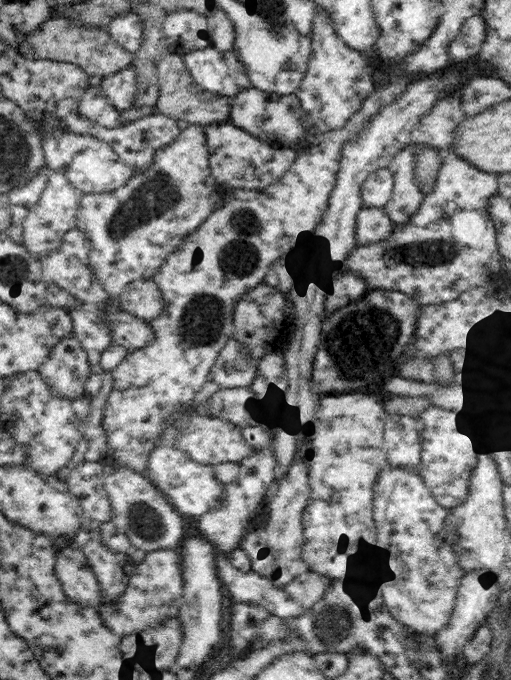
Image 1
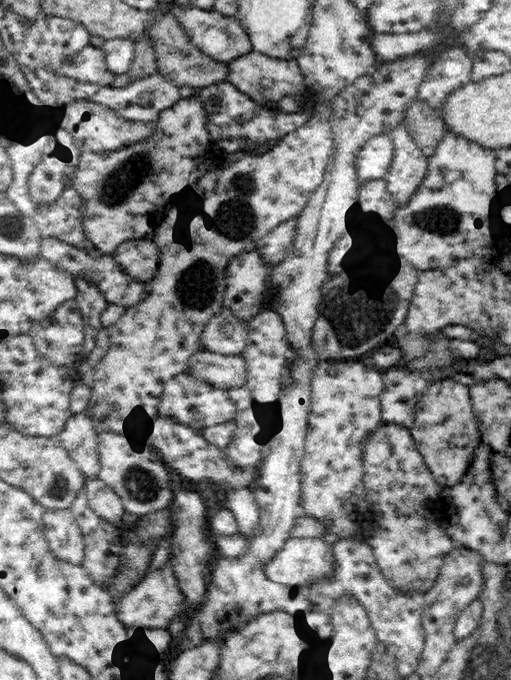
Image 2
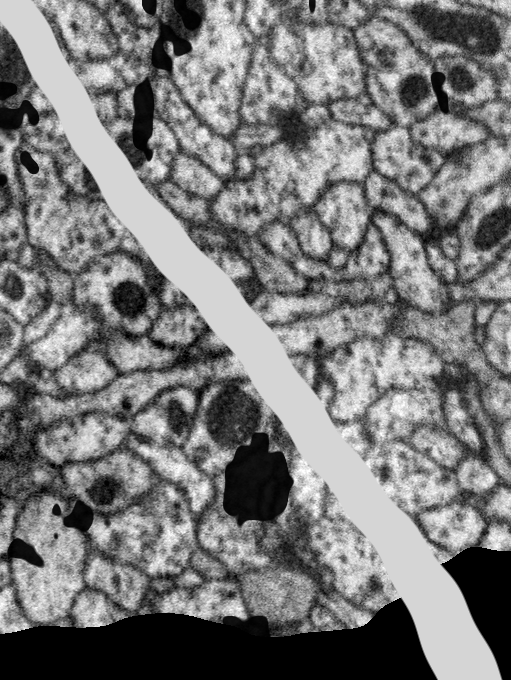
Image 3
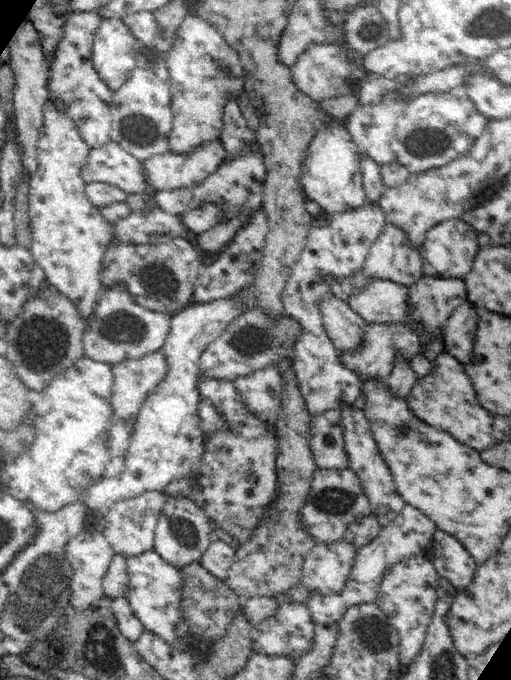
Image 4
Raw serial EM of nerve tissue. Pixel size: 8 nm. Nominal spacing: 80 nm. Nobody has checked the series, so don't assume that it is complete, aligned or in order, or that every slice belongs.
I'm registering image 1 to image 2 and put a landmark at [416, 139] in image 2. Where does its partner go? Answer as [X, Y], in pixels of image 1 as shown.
[418, 171]

